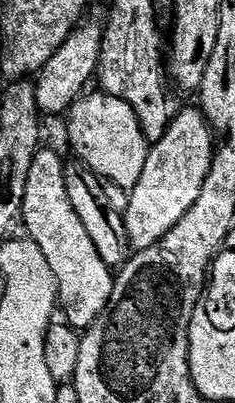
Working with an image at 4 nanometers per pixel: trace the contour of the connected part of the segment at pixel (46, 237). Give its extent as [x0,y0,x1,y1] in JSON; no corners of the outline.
[21,149,115,331]

